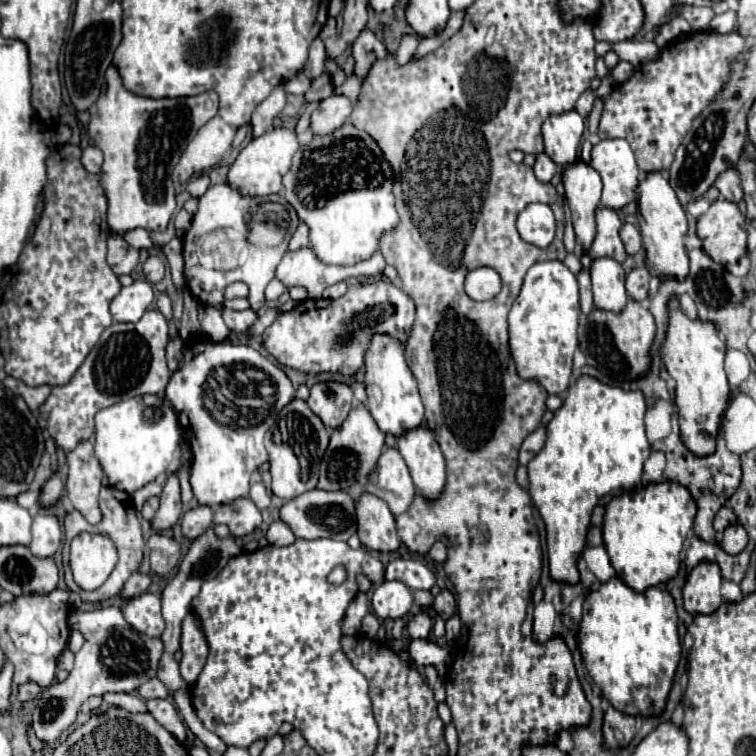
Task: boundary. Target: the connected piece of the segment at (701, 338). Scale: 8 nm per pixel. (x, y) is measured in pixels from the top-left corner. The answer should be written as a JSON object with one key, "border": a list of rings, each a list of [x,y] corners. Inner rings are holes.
{"border":[[[673,299],[671,319],[667,329],[667,339],[663,345],[663,363],[669,375],[675,379],[675,407],[681,425],[681,441],[699,457],[711,455],[715,449],[715,437],[719,431],[721,413],[727,407],[729,399],[729,381],[723,369],[725,341],[719,337],[717,327],[705,321],[691,321],[679,307],[679,301]]]}

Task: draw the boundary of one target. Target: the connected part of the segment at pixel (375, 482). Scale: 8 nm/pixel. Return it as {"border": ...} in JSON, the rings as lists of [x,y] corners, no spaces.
{"border":[[[387,447],[381,453],[377,467],[369,475],[365,491],[383,499],[395,517],[405,513],[407,507],[413,503],[417,487],[413,485],[405,459],[395,447]]]}

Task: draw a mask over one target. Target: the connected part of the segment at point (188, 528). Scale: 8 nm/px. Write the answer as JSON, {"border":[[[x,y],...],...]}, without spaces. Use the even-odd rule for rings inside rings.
{"border":[[[199,505],[199,507],[189,509],[181,521],[183,535],[189,539],[197,539],[199,535],[203,535],[209,529],[211,519],[213,519],[213,509],[209,505]]]}

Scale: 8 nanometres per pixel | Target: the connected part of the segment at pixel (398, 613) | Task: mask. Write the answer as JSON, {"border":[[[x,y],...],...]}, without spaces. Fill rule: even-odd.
{"border":[[[383,581],[373,593],[373,613],[379,619],[403,617],[409,613],[411,605],[411,589],[401,581]]]}

